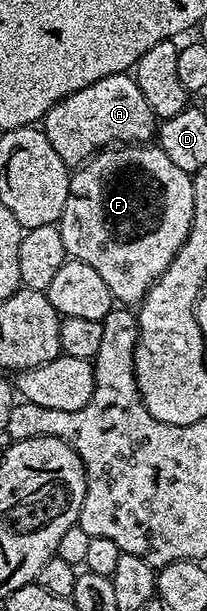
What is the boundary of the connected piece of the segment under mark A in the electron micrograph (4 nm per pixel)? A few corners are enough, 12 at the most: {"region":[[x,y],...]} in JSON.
{"region":[[136,78],[58,101],[43,130],[65,163],[148,144],[159,120]]}

